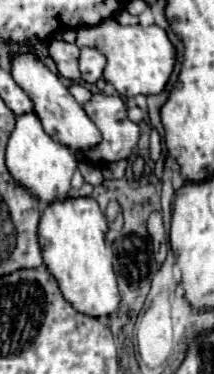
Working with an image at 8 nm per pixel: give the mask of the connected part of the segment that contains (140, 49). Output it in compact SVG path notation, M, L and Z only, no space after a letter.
M113 16L95 24L83 26L77 34L77 46L93 44L99 52L105 54L107 66L103 78L115 86L121 96L137 96L137 94L159 94L167 84L173 64L175 64L175 48L169 42L167 34L159 26L121 26Z

